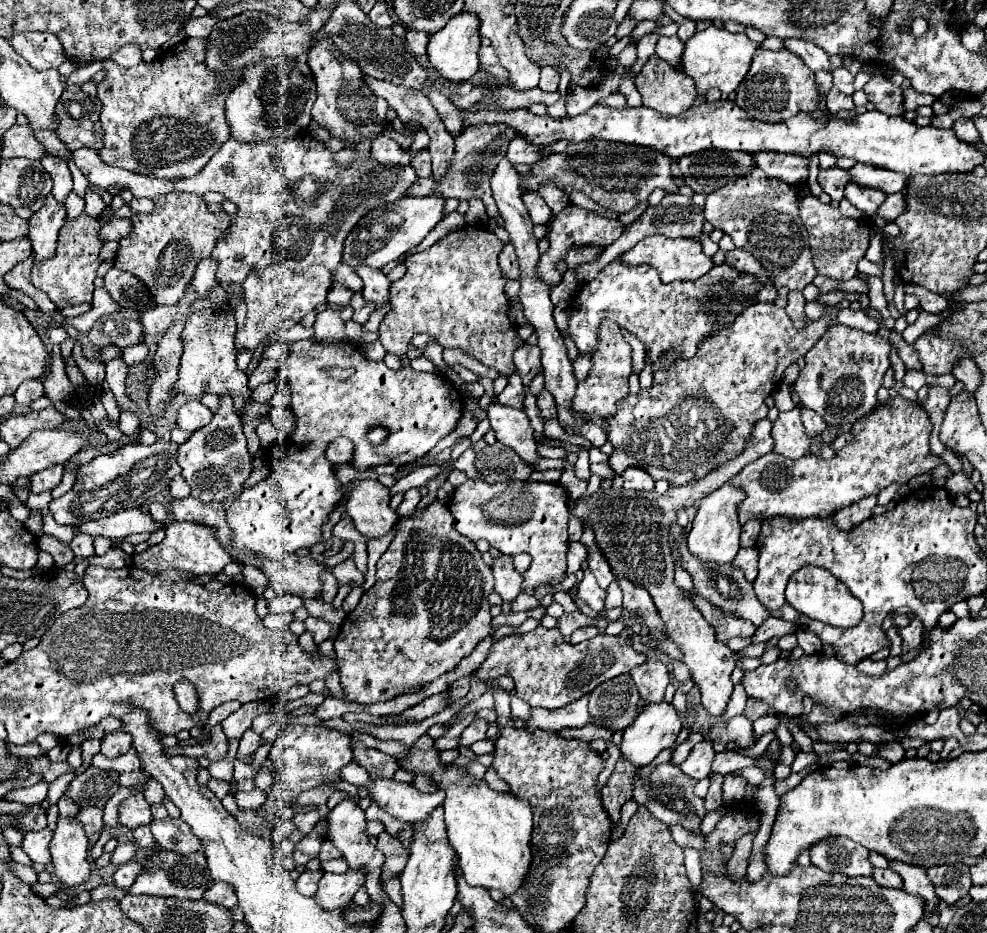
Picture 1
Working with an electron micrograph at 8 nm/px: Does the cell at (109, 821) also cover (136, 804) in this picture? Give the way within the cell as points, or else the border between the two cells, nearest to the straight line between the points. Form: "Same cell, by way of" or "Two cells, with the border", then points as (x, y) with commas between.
Two cells, with the border (120, 825), (118, 808), (120, 807), (120, 804), (126, 798), (128, 798), (128, 796), (131, 796), (135, 793)

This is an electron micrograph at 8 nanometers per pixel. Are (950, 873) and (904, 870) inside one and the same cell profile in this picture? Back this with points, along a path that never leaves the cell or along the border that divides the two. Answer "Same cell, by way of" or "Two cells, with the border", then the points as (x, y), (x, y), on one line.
Two cells, with the border (927, 869), (928, 878), (930, 879), (930, 882), (932, 882), (936, 896), (938, 896), (942, 904)

